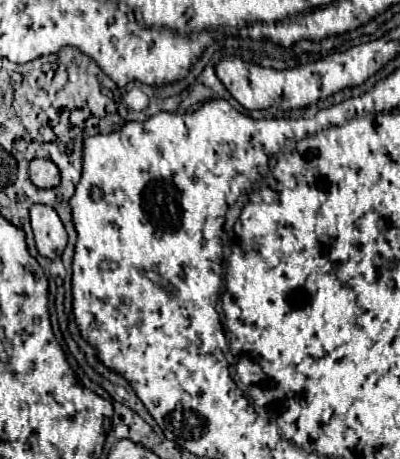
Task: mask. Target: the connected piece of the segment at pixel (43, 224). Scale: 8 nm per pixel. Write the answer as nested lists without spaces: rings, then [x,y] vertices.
[[[34,204],[30,210],[30,218],[38,252],[50,260],[60,258],[68,238],[66,238],[66,228],[58,218],[56,210],[52,210],[46,204]]]

